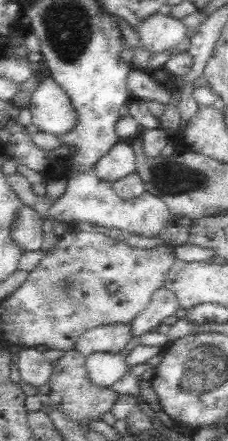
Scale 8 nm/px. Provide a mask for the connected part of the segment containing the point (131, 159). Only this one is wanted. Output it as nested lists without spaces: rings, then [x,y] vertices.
[[[117,141],[97,161],[97,165],[93,167],[92,171],[95,171],[99,178],[108,182],[117,181],[121,177],[135,172],[135,151],[133,151],[131,143]]]

